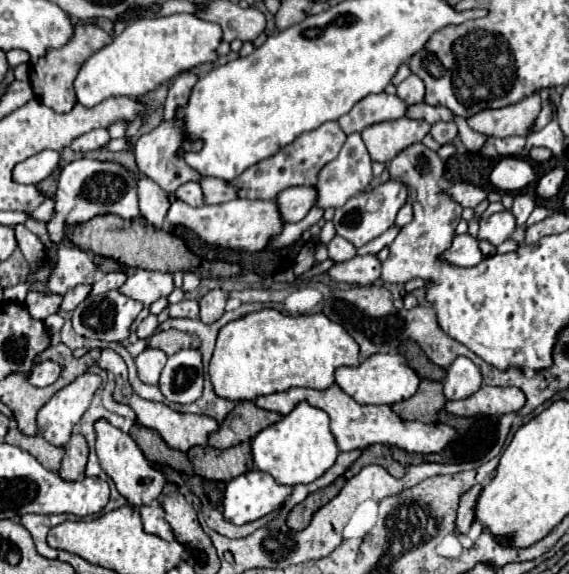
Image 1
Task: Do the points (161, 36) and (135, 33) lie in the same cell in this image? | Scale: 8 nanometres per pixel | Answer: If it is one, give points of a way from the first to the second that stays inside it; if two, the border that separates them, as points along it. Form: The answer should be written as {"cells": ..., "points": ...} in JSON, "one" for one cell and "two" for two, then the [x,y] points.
{"cells":"one","points":[[149,40]]}

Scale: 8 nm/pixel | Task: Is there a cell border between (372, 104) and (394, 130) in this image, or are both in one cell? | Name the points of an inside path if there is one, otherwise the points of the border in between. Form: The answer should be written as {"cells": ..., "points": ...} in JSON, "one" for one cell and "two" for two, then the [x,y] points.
{"cells":"two","points":[[361,132],[363,132],[367,127],[372,127],[377,123],[401,119],[401,117],[405,116]]}

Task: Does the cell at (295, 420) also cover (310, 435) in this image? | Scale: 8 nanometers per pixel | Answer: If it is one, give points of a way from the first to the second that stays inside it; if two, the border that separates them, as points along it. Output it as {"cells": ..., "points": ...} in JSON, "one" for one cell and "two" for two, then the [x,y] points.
{"cells":"one","points":[[301,431]]}

